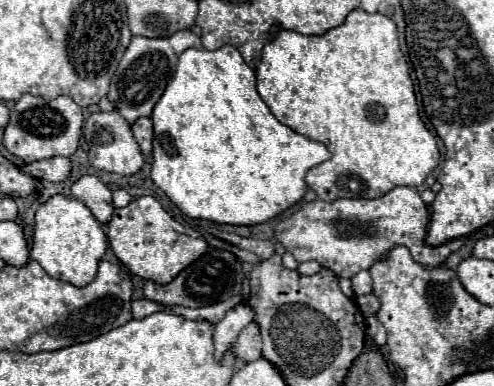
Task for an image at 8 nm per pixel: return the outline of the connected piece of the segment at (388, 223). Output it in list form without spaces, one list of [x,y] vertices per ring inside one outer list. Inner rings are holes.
[[[397,186],[391,192],[373,200],[359,198],[335,202],[307,202],[305,208],[297,210],[293,216],[279,222],[279,226],[275,228],[275,236],[285,246],[285,250],[295,256],[297,262],[317,260],[323,268],[329,268],[337,276],[351,278],[359,270],[371,268],[375,260],[385,258],[385,254],[395,244],[407,246],[411,250],[413,260],[429,268],[441,266],[451,252],[463,246],[461,238],[449,240],[441,246],[427,246],[427,226],[429,212],[419,192],[415,188]]]

